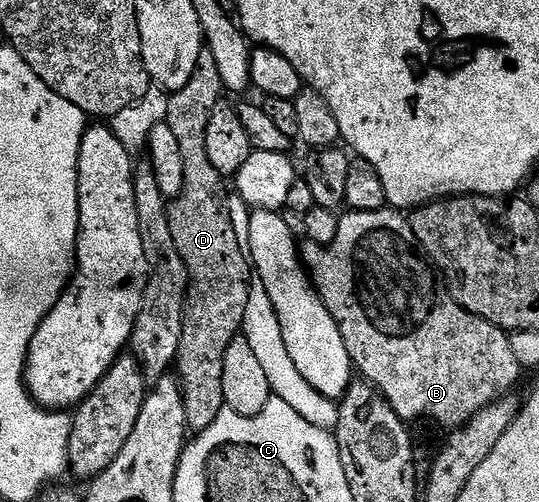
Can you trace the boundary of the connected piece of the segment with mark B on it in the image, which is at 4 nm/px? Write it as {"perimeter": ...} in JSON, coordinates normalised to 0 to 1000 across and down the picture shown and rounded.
{"perimeter":[[[714,414],[701,422],[664,422],[662,418],[638,422],[629,428],[629,438],[627,470],[620,470],[616,484],[610,490],[599,490],[588,482],[566,480],[555,492],[557,520],[564,524],[564,536],[570,538],[571,552],[577,554],[579,570],[590,582],[597,606],[605,606],[612,629],[620,629],[620,645],[627,645],[627,661],[635,661],[635,677],[642,685],[642,701],[649,709],[659,743],[673,759],[685,761],[701,783],[711,785],[727,819],[757,845],[770,843],[774,837],[800,837],[811,851],[844,853],[865,847],[896,809],[948,787],[950,775],[965,761],[968,731],[954,711],[954,693],[946,693],[944,667],[917,645],[894,637],[894,629],[879,629],[842,600],[820,568],[811,540],[774,504],[776,484],[764,460],[763,440],[748,424],[727,414]]]}

